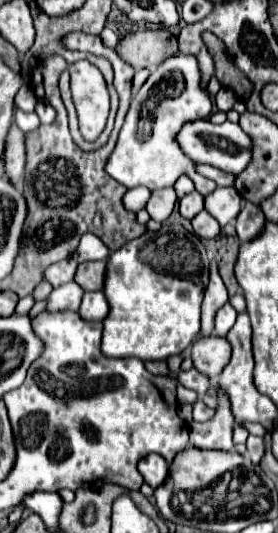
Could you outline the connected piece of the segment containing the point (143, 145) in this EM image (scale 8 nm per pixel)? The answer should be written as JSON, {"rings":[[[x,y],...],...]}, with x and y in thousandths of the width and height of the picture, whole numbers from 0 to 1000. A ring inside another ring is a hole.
{"rings":[[[626,103],[604,107],[568,129],[525,148],[489,182],[468,193],[468,208],[439,235],[439,246],[417,265],[417,280],[396,287],[381,302],[381,325],[424,343],[468,351],[518,347],[540,358],[576,351],[612,351],[640,340],[647,328],[669,328],[698,340],[705,358],[748,366],[784,347],[698,321],[698,306],[640,283],[640,268],[626,268],[626,253],[655,231],[683,223],[734,223],[763,208],[763,189],[727,167],[727,137],[698,103]]]}

